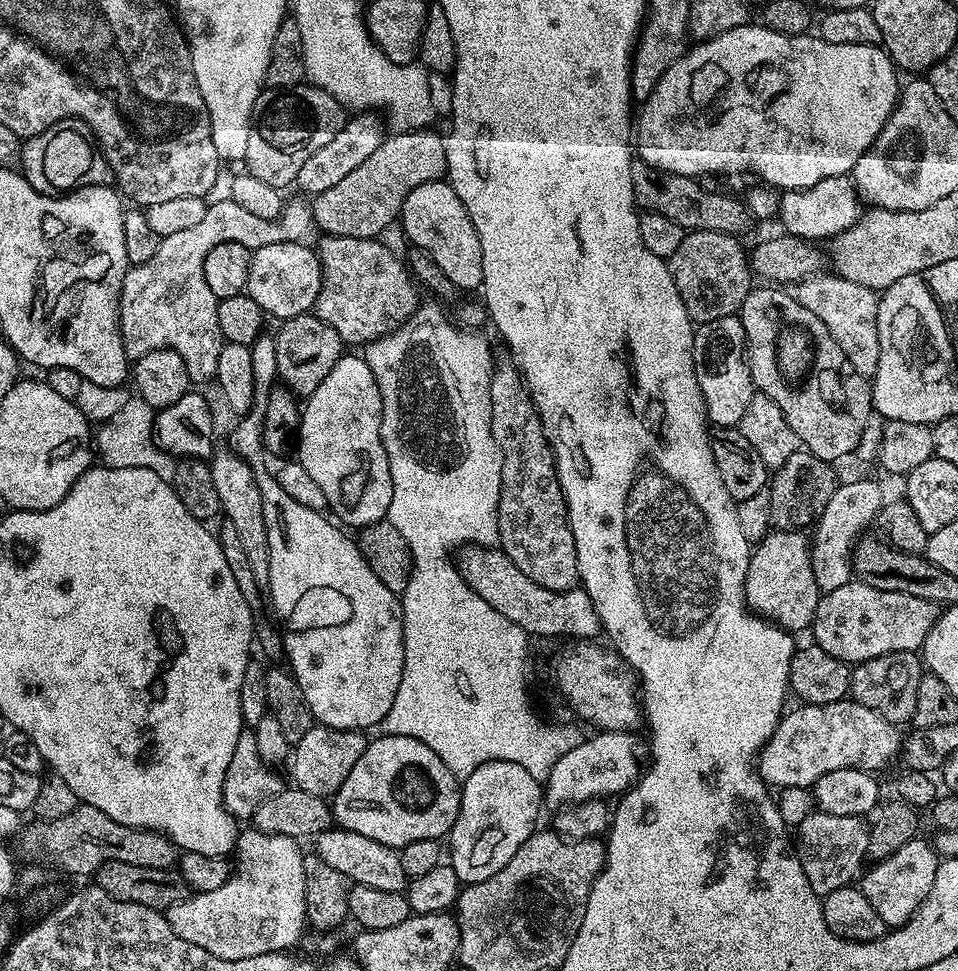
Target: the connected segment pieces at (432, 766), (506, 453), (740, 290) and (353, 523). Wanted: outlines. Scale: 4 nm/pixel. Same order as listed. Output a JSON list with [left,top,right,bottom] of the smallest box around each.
[[330,734,461,850],[490,359,580,592],[666,232,754,326],[298,354,392,530]]

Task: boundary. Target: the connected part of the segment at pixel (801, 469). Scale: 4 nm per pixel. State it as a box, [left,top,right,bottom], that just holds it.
[770,450,838,529]

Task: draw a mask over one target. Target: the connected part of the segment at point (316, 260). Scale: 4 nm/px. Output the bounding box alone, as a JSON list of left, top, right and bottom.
[246,242,322,321]

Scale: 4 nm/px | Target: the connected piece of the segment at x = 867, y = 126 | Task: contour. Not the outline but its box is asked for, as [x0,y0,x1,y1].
[634,22,901,190]

